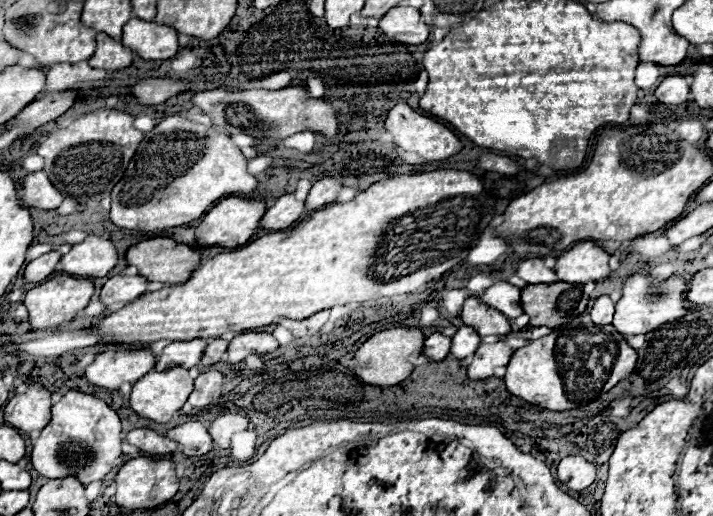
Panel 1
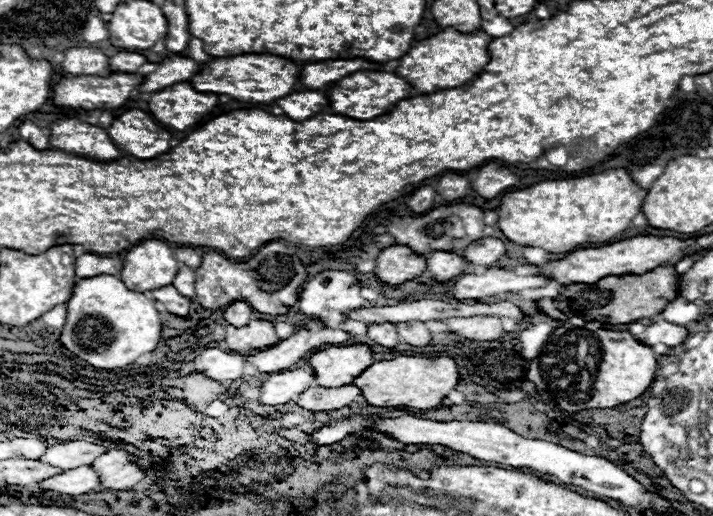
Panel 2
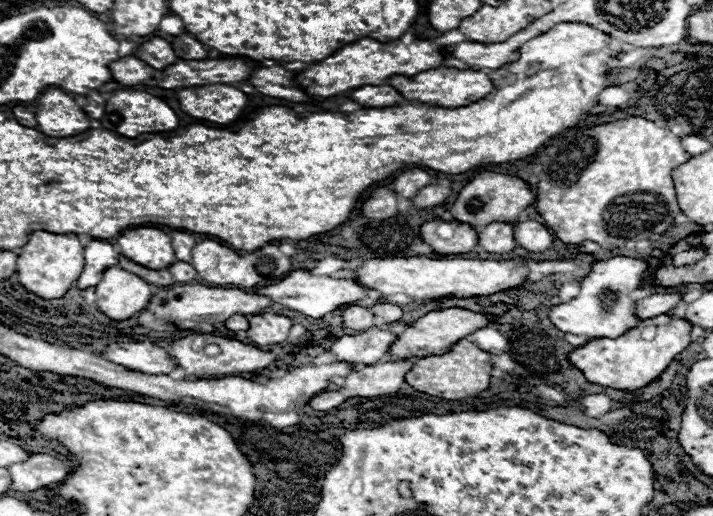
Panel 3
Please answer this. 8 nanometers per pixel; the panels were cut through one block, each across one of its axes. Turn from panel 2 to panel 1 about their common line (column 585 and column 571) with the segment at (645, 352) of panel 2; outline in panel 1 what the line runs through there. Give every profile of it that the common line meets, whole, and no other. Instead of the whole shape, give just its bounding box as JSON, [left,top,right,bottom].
[468,322,636,412]

